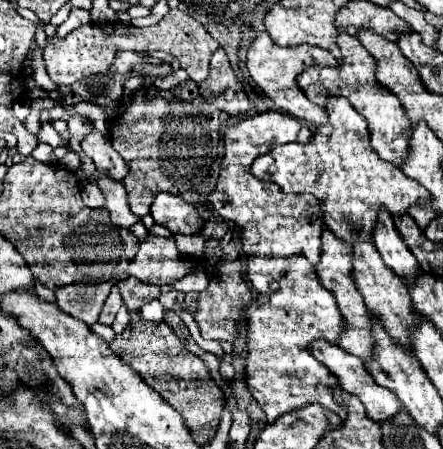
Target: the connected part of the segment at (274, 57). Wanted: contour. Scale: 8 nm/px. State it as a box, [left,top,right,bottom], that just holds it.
[246,33,338,125]

